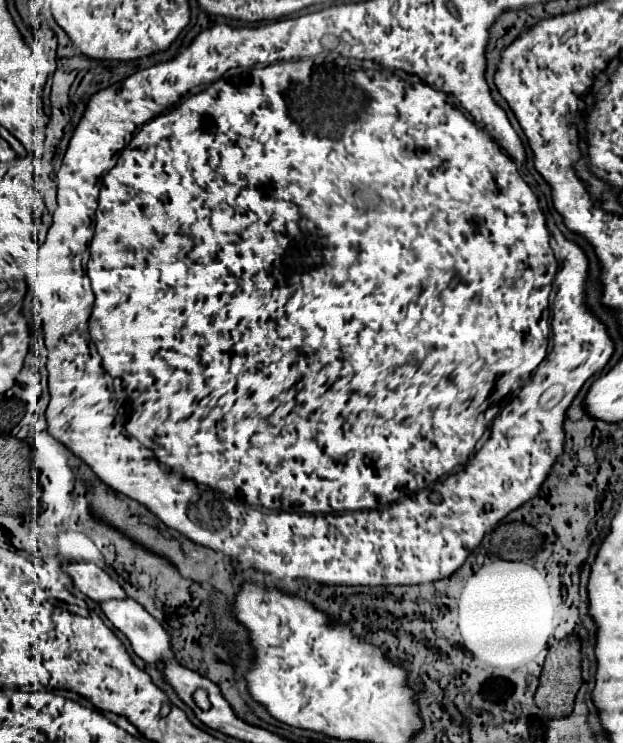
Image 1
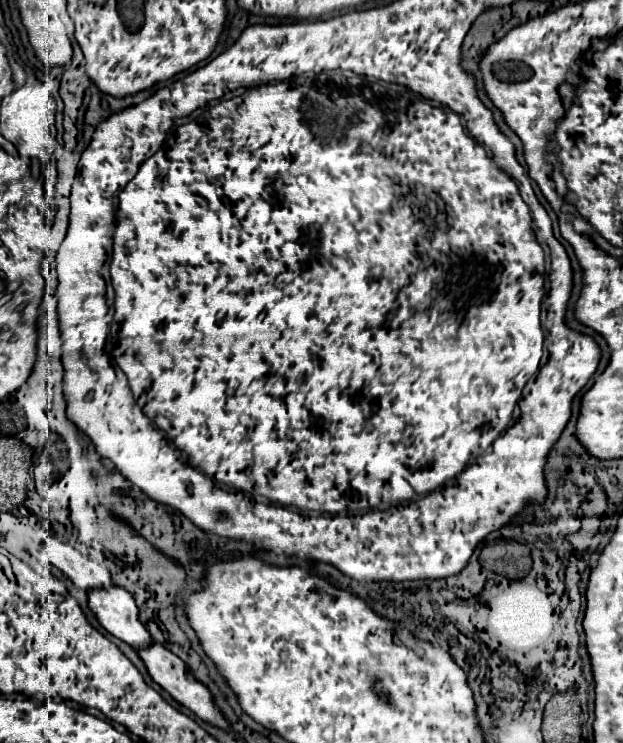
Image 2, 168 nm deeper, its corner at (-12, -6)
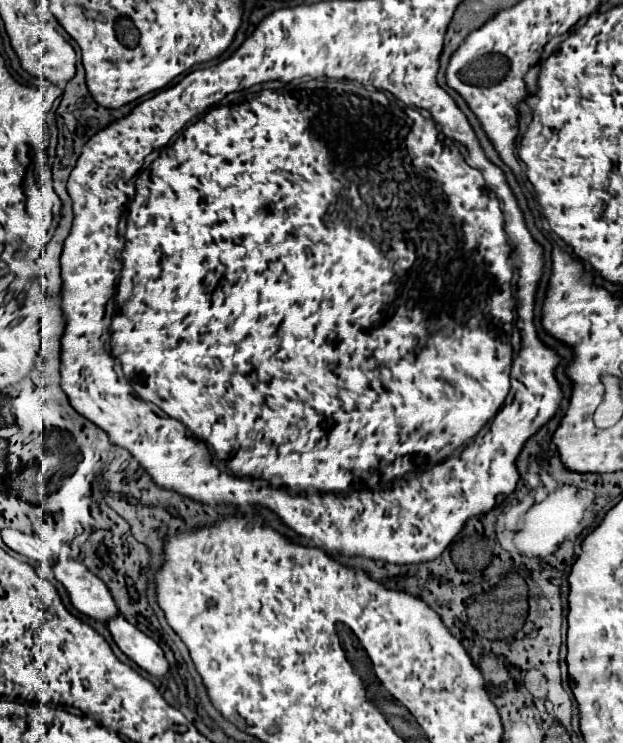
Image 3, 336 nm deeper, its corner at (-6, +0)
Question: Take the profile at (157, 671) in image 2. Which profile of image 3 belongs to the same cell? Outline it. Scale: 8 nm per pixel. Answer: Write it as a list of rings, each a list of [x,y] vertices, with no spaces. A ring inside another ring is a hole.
[[[122,616],[108,622],[108,630],[118,644],[118,648],[136,662],[142,670],[146,670],[152,676],[164,678],[170,674],[170,664],[162,654],[162,648],[144,632],[134,628],[130,622],[126,622]]]

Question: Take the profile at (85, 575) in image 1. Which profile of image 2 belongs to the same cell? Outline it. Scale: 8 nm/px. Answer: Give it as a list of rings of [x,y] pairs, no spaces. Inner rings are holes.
[[[62,542],[46,546],[40,552],[38,560],[50,566],[56,566],[60,572],[64,572],[74,582],[76,588],[82,588],[82,590],[92,590],[98,586],[112,584],[110,572],[104,566],[100,566],[98,562],[92,562],[90,558],[86,558],[84,554],[80,554],[78,550]]]

